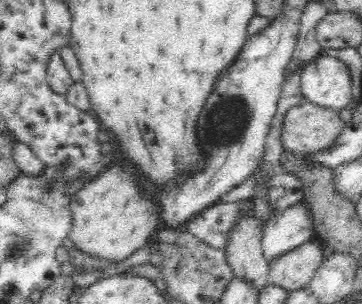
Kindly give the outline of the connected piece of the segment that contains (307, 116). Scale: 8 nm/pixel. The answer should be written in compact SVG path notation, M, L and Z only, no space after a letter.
M307 102L290 107L280 126L280 141L285 153L311 154L328 148L344 127L338 111Z

